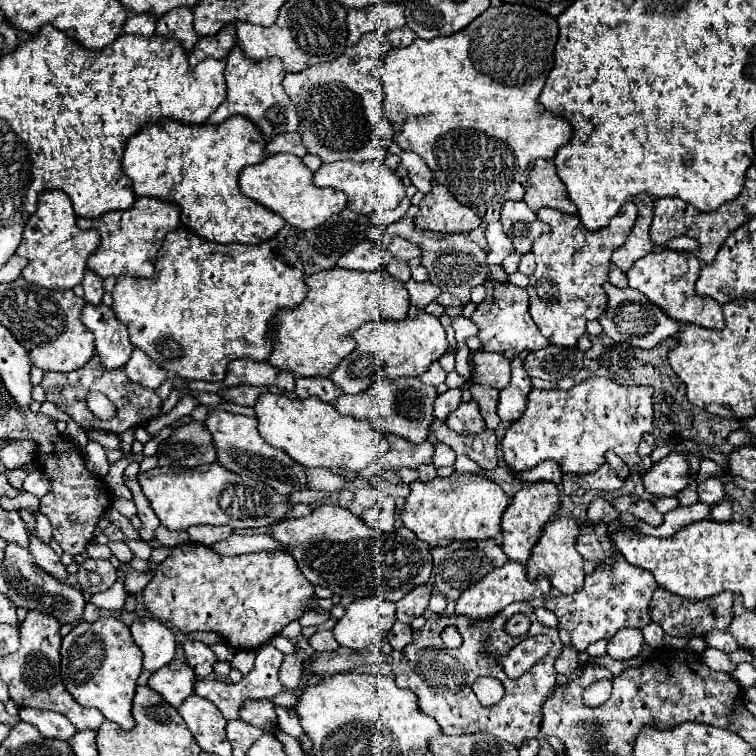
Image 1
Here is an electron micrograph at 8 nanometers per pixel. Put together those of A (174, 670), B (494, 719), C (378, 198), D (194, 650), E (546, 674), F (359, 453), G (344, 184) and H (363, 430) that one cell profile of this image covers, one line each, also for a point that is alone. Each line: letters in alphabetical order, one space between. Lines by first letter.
A
B E
C G
D
F H

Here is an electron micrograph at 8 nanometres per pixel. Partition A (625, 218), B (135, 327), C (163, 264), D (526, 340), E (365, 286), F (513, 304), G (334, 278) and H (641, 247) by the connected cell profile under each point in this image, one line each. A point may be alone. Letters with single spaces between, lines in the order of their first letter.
A
B C
D F
E G
H

